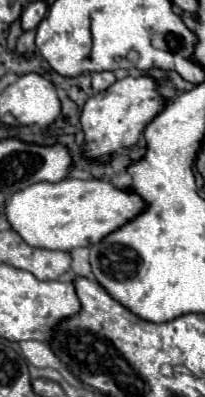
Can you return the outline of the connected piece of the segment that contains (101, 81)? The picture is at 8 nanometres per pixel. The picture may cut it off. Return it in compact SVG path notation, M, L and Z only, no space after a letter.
M97 72L93 74L93 90L103 92L103 88L109 88L115 82L113 72Z

